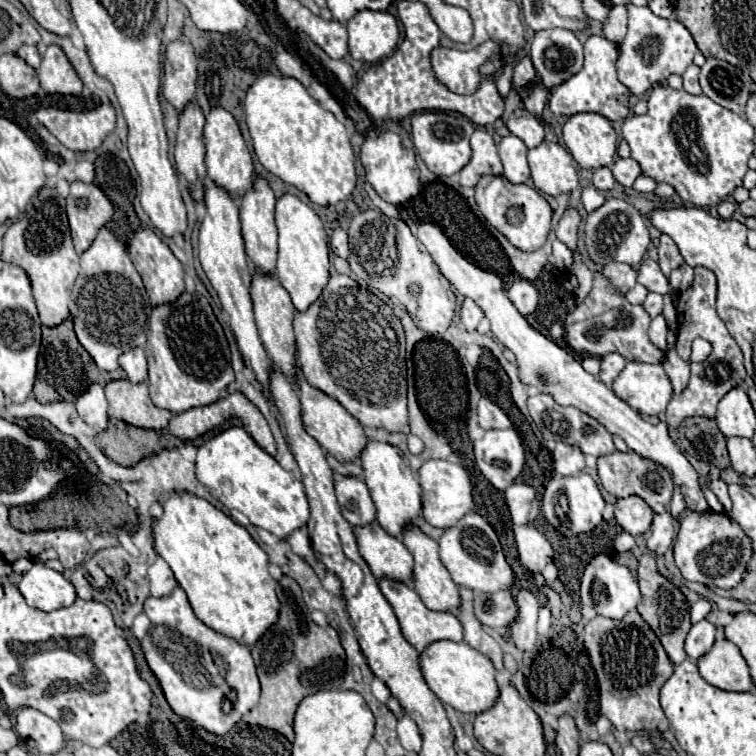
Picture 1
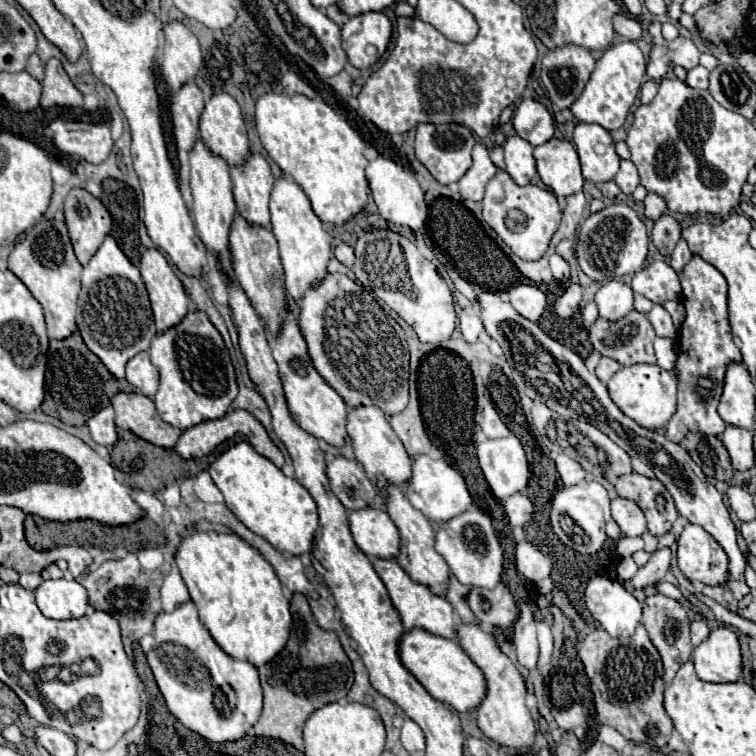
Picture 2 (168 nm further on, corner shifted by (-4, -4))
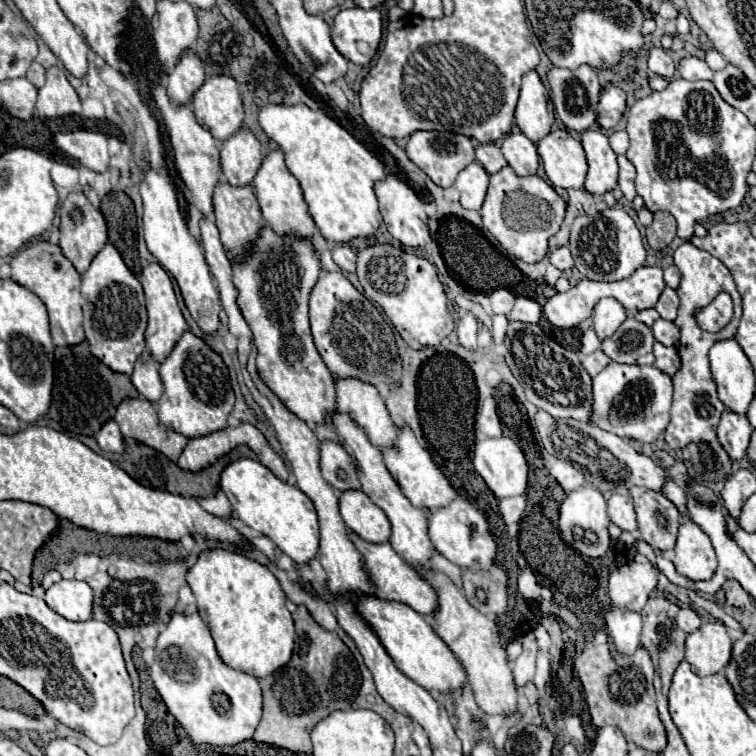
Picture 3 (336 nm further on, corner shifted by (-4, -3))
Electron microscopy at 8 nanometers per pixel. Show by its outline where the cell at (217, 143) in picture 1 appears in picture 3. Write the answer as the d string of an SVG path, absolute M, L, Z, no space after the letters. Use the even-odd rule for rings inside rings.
M217 74L207 78L191 98L197 122L217 140L233 136L243 124L243 104L237 88L231 76Z

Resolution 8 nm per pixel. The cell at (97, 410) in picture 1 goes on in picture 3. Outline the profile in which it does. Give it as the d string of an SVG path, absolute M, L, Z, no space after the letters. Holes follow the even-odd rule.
M109 420L95 436L97 444L101 446L103 452L113 452L113 454L121 454L125 450L125 444L123 444L123 436L119 432L119 426L115 420Z

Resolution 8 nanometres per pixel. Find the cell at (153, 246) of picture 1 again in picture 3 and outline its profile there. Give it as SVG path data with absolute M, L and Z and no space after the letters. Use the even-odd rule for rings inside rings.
M151 262L143 268L141 284L145 290L145 304L147 304L147 316L149 316L147 330L145 330L145 344L147 344L147 350L151 352L151 356L157 362L163 362L171 354L171 350L175 348L175 344L179 342L183 332L187 330L187 324L185 324L185 318L179 310L171 278L167 276L167 272L157 262Z

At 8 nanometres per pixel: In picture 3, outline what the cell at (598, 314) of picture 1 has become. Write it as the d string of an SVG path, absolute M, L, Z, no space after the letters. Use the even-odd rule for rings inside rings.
M627 318L619 330L601 342L603 352L615 360L625 364L653 364L653 332L649 326L637 322L635 318Z

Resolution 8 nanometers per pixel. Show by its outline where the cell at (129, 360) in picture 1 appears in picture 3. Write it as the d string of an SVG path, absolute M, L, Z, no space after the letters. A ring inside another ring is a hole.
M147 350L139 356L135 364L135 372L131 374L131 382L143 398L147 398L153 404L159 402L163 394L163 384L159 378L159 364L151 358Z

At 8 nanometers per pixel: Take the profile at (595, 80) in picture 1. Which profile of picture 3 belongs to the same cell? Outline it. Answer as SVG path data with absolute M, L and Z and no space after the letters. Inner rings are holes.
M609 84L601 90L601 100L597 104L597 122L601 128L613 128L627 108L627 94L621 88Z

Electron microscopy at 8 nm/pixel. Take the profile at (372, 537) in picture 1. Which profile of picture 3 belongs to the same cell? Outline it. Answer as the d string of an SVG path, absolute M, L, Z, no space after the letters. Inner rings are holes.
M361 490L341 492L339 510L347 528L359 534L363 540L375 544L389 540L391 524L385 512L379 506L375 506L365 492Z

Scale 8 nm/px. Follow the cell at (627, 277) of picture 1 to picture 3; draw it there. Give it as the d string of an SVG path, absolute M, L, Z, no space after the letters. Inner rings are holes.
M601 300L593 312L593 328L599 340L605 340L615 334L621 322L627 318L623 306L617 300Z

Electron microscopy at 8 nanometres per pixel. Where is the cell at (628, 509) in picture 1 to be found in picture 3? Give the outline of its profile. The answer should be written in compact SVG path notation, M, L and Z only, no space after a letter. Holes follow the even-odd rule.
M613 494L607 500L607 514L613 524L617 524L621 530L635 532L637 530L637 516L633 510L633 498L629 494Z

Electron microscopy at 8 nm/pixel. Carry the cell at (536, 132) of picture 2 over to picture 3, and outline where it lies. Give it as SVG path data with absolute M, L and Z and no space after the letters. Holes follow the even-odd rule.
M535 70L527 72L521 82L521 96L515 110L515 124L521 132L531 140L539 142L543 136L549 134L555 116L551 118L549 110L549 92L543 86L539 74Z

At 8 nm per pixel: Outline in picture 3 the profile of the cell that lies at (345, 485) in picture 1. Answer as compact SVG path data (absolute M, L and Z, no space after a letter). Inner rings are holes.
M321 442L321 474L335 490L359 488L359 478L355 476L355 460L337 442Z

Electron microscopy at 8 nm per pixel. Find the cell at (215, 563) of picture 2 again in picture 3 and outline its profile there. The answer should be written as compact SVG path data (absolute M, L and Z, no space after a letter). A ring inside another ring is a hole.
M215 548L215 550L203 552L199 556L197 564L187 572L187 584L191 586L191 590L197 598L199 616L207 622L207 626L211 630L211 636L217 646L217 654L227 666L247 672L255 678L265 678L291 660L293 648L295 648L293 618L285 606L285 596L283 596L283 590L279 588L279 582L263 564L259 564L239 552Z

